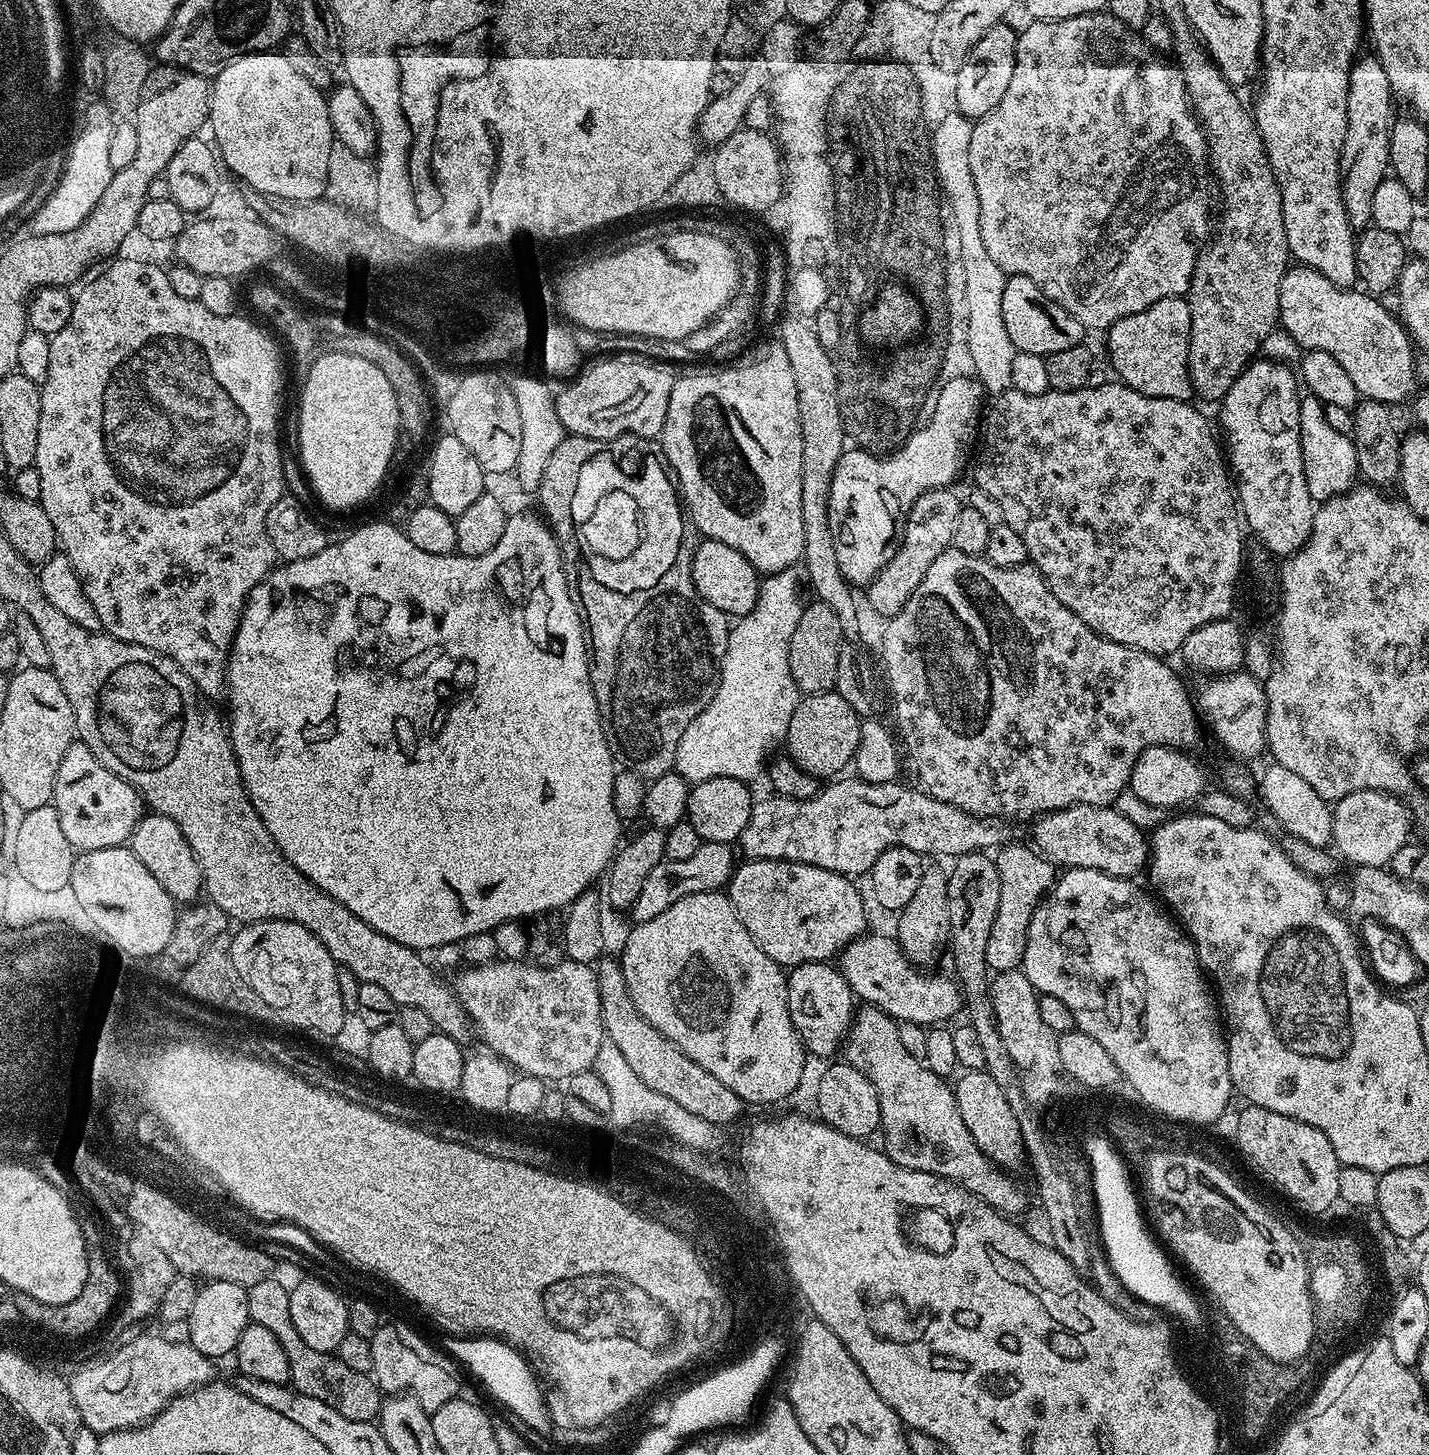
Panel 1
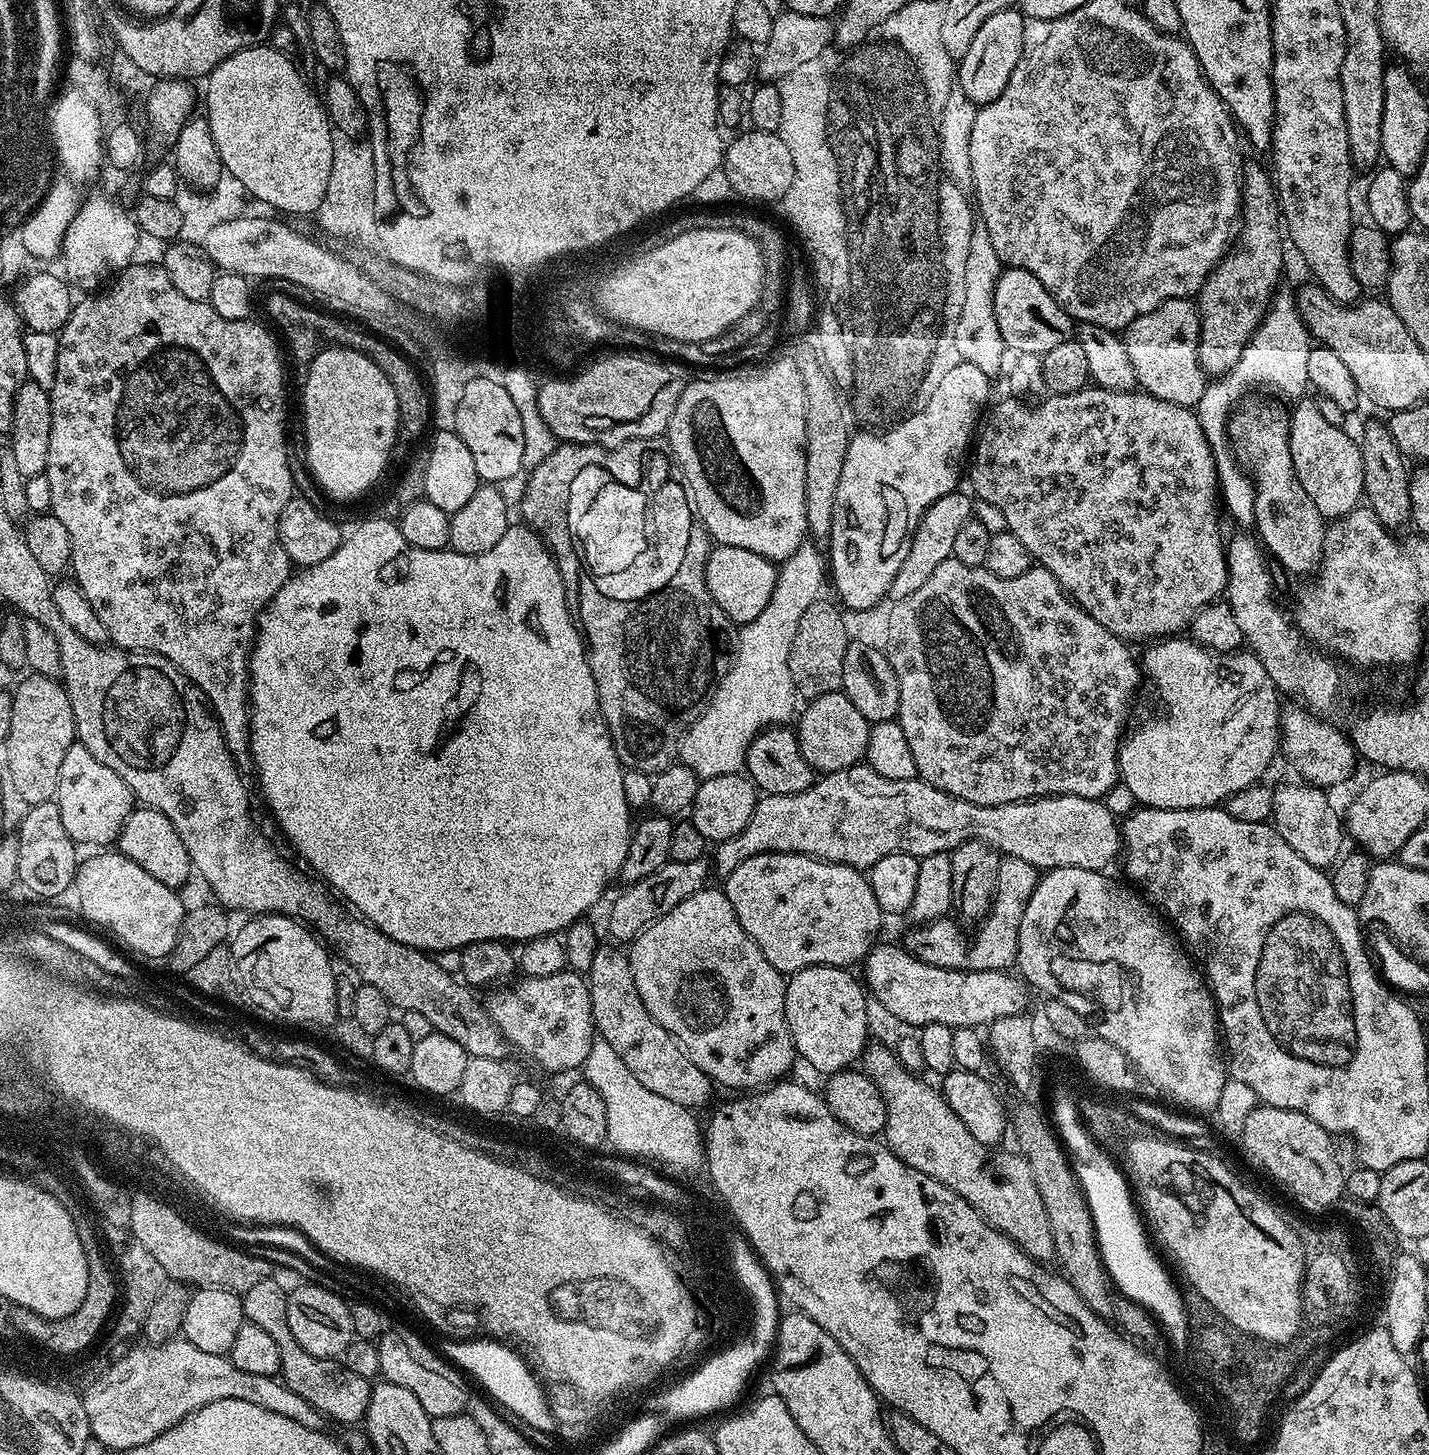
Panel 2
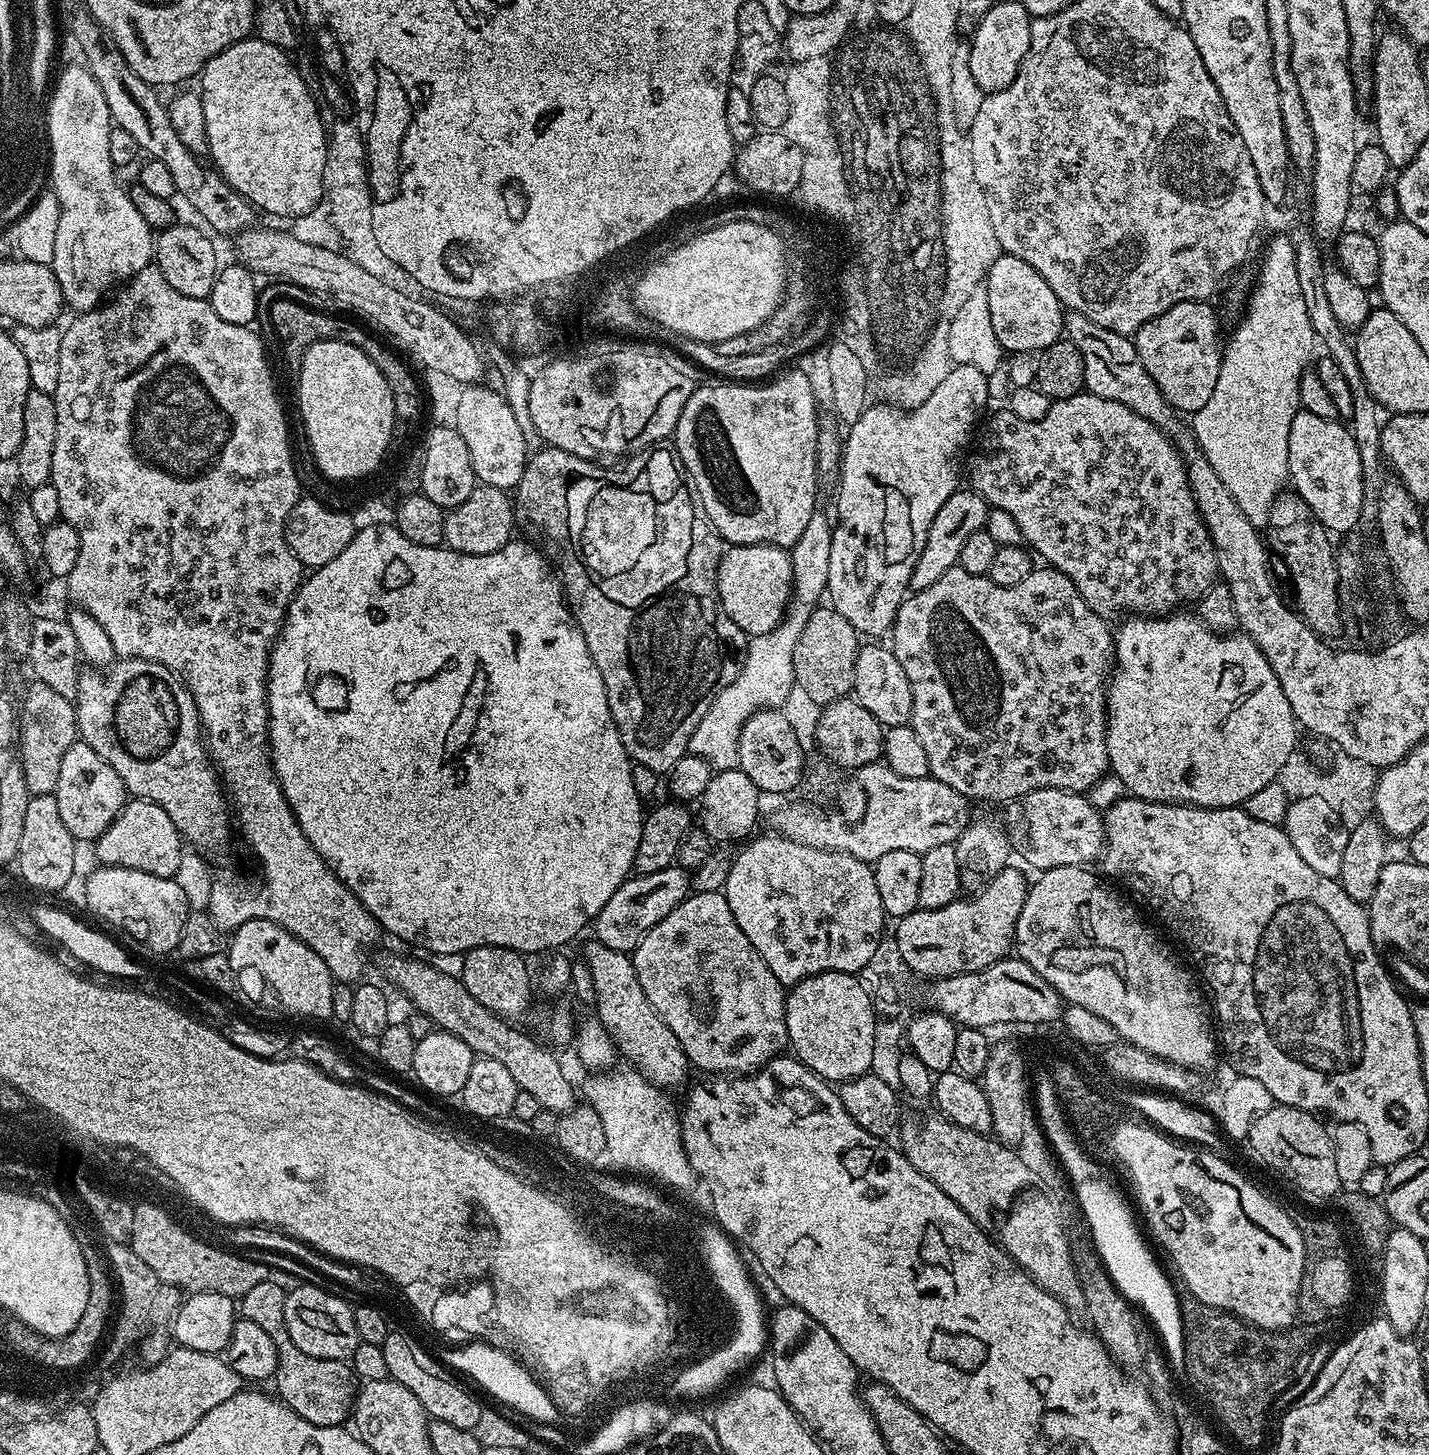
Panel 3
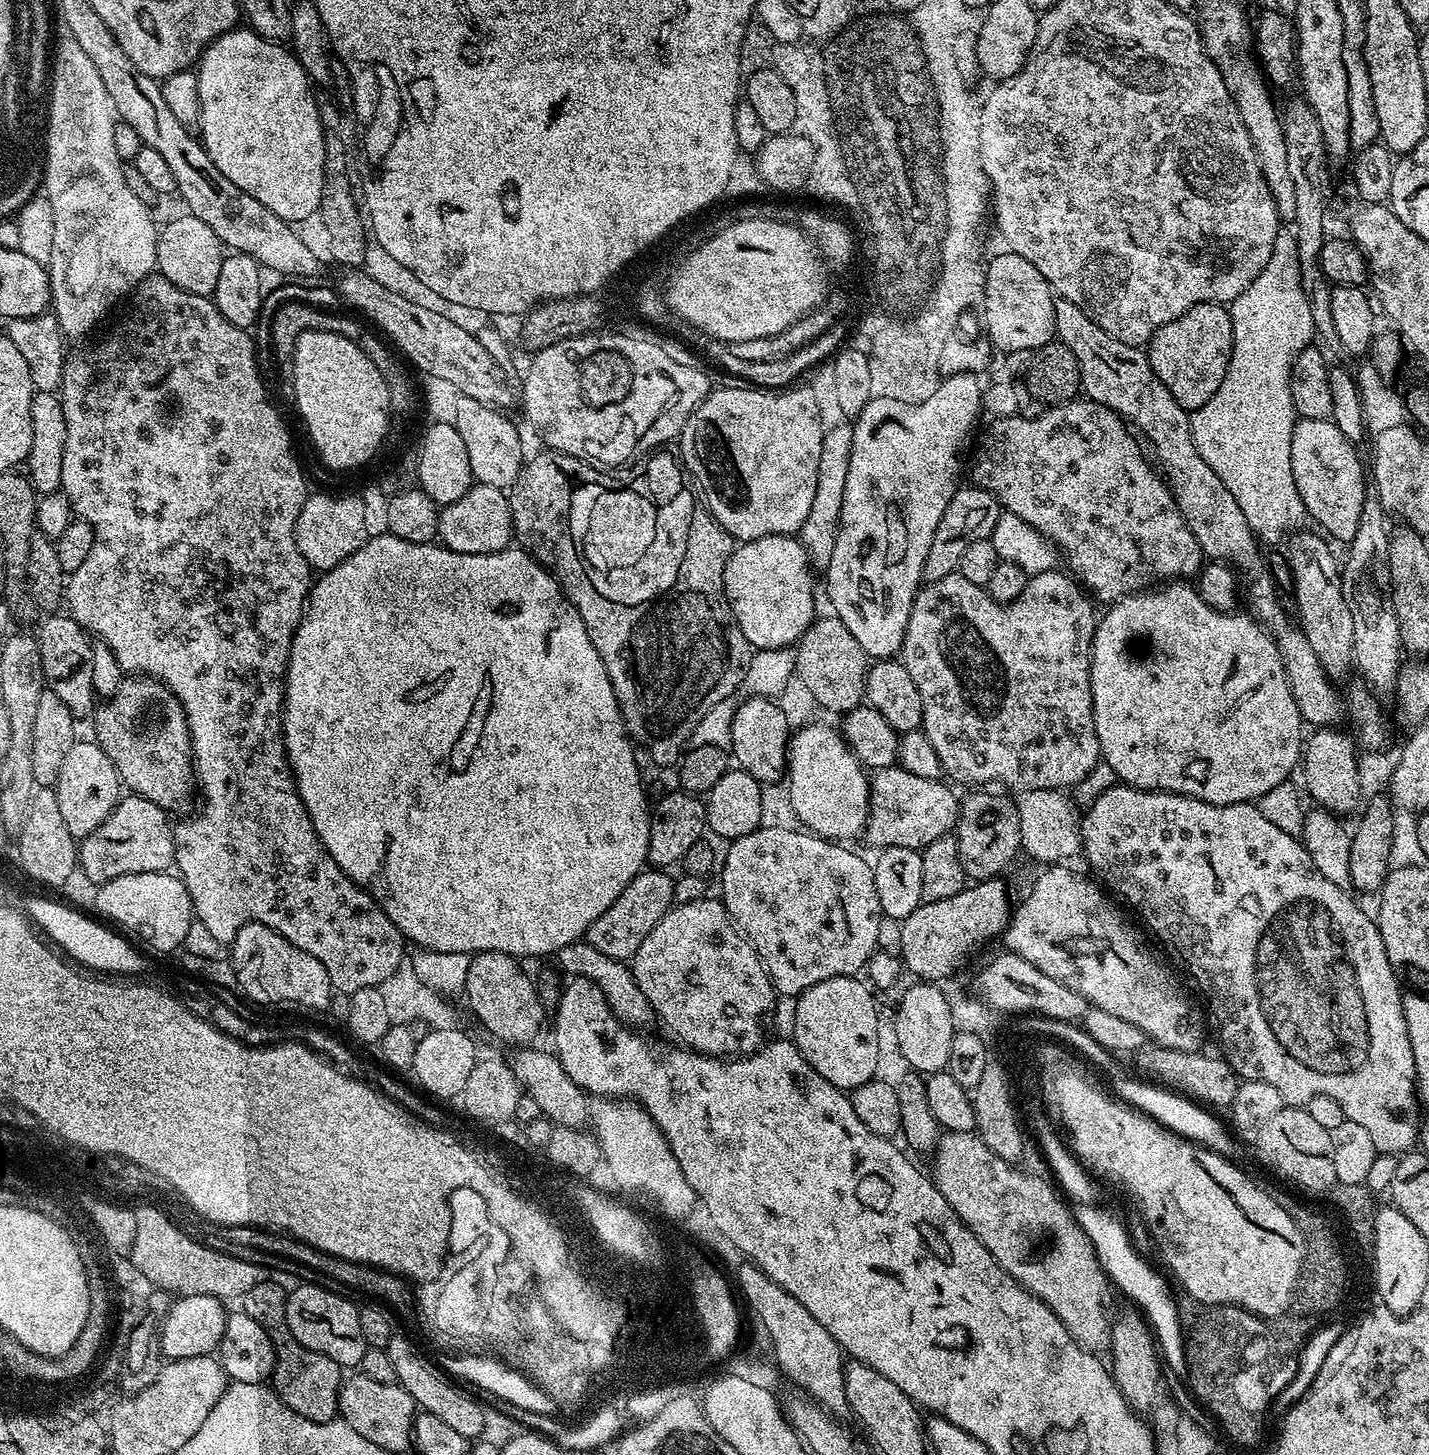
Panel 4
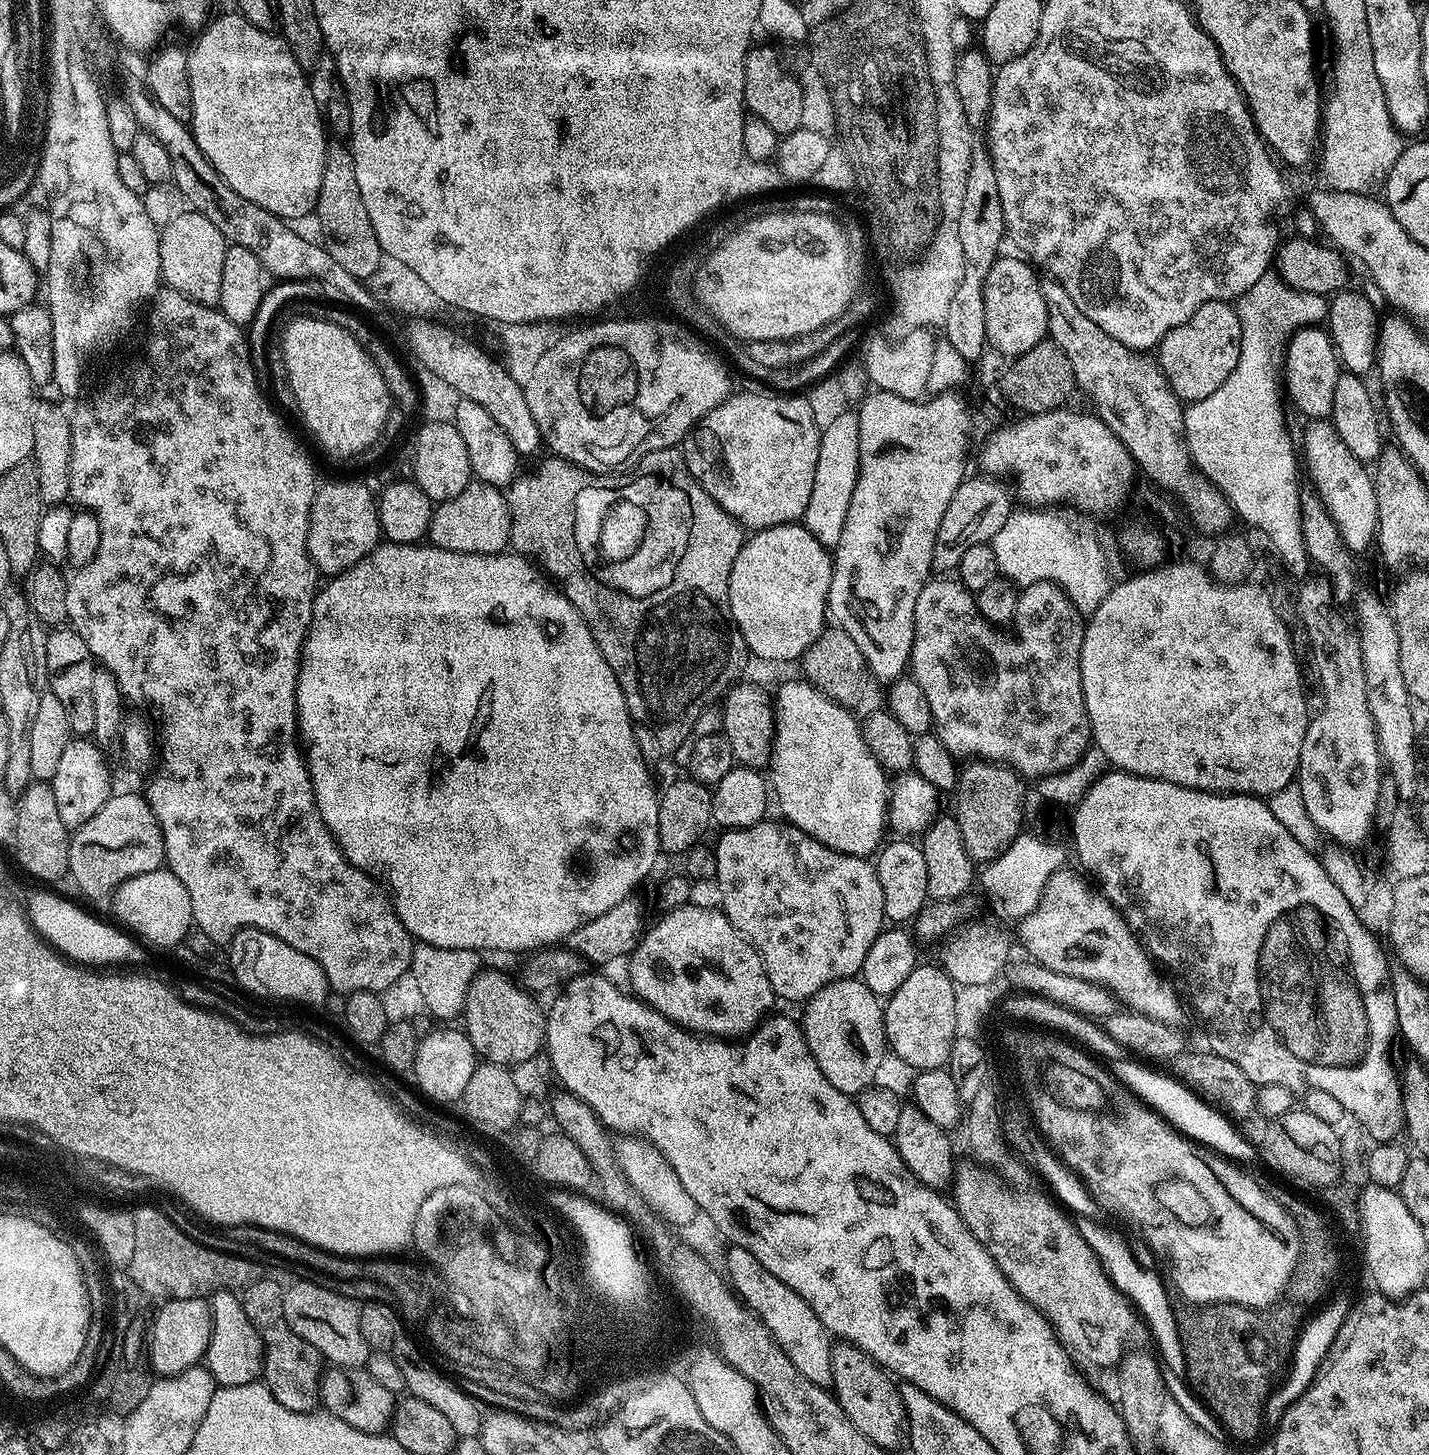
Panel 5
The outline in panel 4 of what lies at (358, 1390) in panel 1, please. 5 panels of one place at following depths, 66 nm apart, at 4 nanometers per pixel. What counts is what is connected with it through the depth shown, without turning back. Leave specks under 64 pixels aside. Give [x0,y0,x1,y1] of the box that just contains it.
[242,1282,342,1424]

